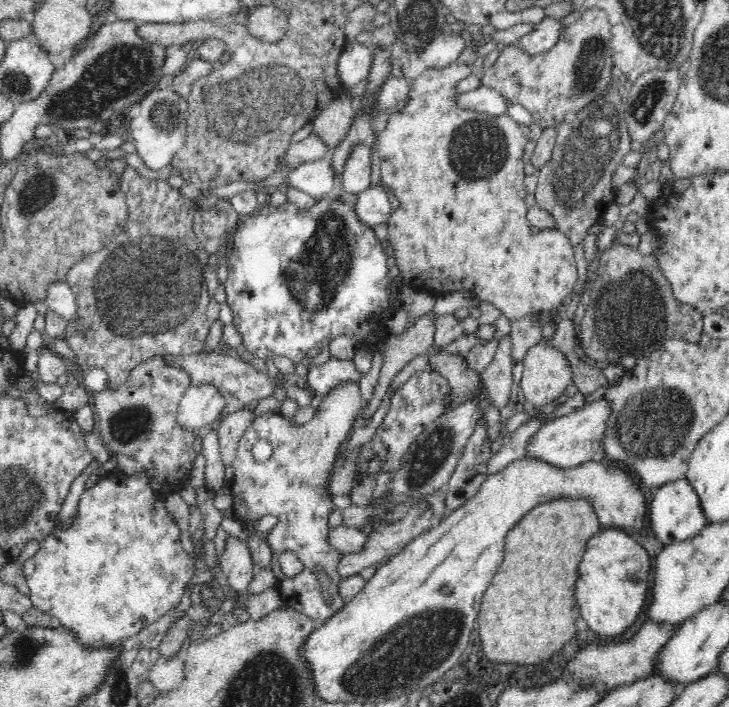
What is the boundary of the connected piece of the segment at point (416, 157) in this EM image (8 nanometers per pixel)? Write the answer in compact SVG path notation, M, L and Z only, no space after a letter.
M470 38L469 44L465 46L464 50L462 51L462 54L456 59L455 65L453 68L428 68L426 69L412 84L412 88L410 88L410 92L408 92L408 104L400 111L393 113L390 115L388 121L386 122L386 128L379 132L378 135L376 135L375 139L371 139L370 142L373 142L374 148L378 150L378 158L380 158L380 176L381 176L381 182L385 188L388 189L392 201L392 211L391 216L388 216L387 221L387 240L386 243L389 244L392 248L394 248L394 258L396 260L394 261L393 266L398 266L398 272L402 272L402 276L404 278L408 278L408 280L412 280L412 286L418 286L418 289L428 288L430 290L430 293L432 290L434 292L468 292L471 293L472 296L478 297L480 301L486 301L487 303L493 304L498 310L501 311L501 314L505 315L508 319L514 321L516 319L520 319L522 317L527 317L529 314L534 314L536 310L548 310L550 312L554 312L554 308L556 306L559 306L560 303L564 300L568 300L568 294L572 292L572 288L576 286L576 281L578 280L578 271L576 271L576 260L574 259L574 246L572 246L570 240L564 232L560 232L557 228L544 228L544 230L540 230L536 235L531 234L529 230L529 221L526 219L527 216L527 207L526 207L526 200L525 196L527 194L526 187L524 187L524 160L522 158L524 157L524 146L526 146L526 143L529 141L528 134L528 124L520 124L520 120L514 120L512 119L512 116L509 115L488 115L488 112L478 112L473 111L470 109L460 108L457 104L457 99L460 97L461 94L459 94L456 91L456 86L459 84L460 81L466 79L467 77L471 76L473 73L473 70L475 66L477 66L477 46L481 44L481 38Z

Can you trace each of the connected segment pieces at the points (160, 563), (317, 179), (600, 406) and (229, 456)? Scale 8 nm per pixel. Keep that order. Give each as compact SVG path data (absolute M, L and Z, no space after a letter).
M126 455L119 456L117 460L110 460L110 468L104 468L104 463L100 463L100 468L98 468L100 478L98 478L98 482L92 490L84 490L81 495L77 508L78 512L73 518L71 527L66 530L54 529L52 534L44 540L44 544L40 545L40 550L34 557L26 560L22 568L28 588L30 588L29 597L33 604L42 612L57 618L61 627L72 631L77 638L77 642L88 651L99 651L100 648L117 645L122 639L138 634L142 628L150 626L150 624L162 618L179 604L181 596L185 592L185 586L194 572L192 556L182 548L182 532L164 505L165 493L152 490L149 480L147 480L147 474L137 474L140 470L142 468L136 466L132 462L132 458L128 458Z
M329 157L306 161L288 172L289 186L310 194L315 199L332 190L336 175Z
M598 399L592 401L591 404L586 404L582 409L578 409L576 412L571 412L568 416L562 416L548 422L548 424L542 425L532 437L529 438L529 444L525 446L525 458L538 459L541 462L551 464L552 467L557 468L573 468L581 464L590 462L592 460L600 460L603 462L603 453L601 450L601 438L605 436L606 424L608 424L608 418L610 416L609 404L605 402L605 399Z
M249 405L239 412L230 414L220 423L217 436L221 459L224 464L232 465L236 460L240 440L256 418L253 413L255 405Z

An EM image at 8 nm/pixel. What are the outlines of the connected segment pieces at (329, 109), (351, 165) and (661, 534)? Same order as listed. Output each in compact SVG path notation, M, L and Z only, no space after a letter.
M339 93L313 120L312 133L318 135L328 145L328 150L333 151L335 146L345 139L353 125L355 113L352 99L346 94Z
M370 143L356 144L344 166L342 185L346 192L360 194L370 188L372 178L372 152Z
M676 480L655 488L653 491L650 510L648 510L648 524L650 524L650 532L664 546L693 538L708 525L696 491L693 490L688 480Z

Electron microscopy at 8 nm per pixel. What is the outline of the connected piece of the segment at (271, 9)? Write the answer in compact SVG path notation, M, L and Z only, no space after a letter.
M274 5L260 6L248 11L248 32L267 43L275 43L288 28L288 16Z

